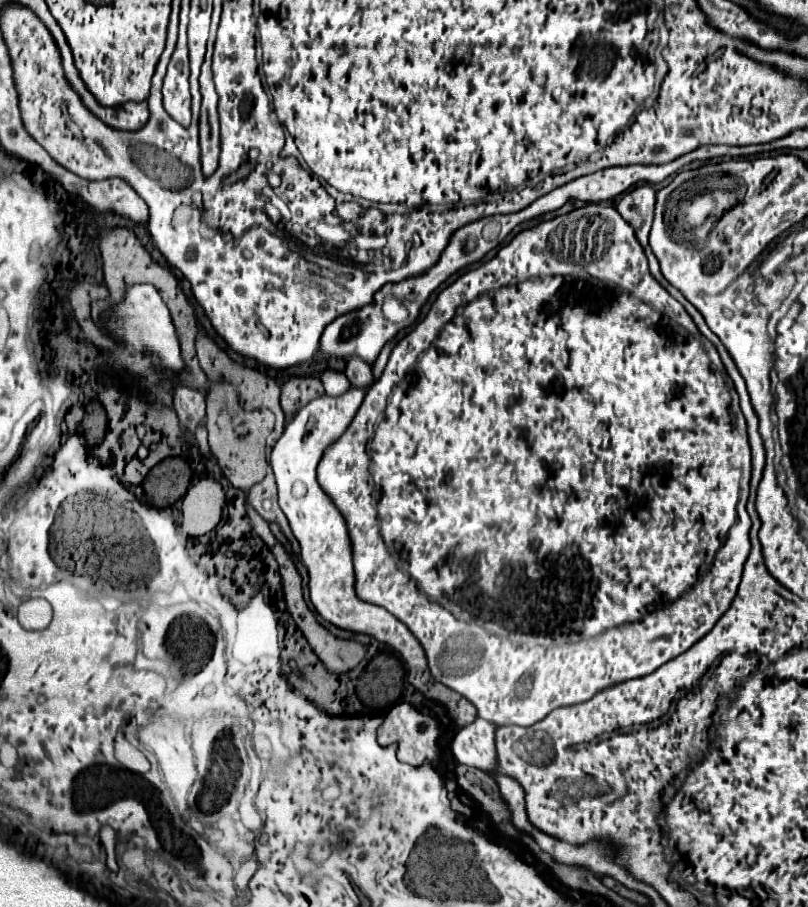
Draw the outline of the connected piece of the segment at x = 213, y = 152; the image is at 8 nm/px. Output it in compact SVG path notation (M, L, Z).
M210 135L208 141L202 141L202 171L210 177L218 167L220 155L220 135Z

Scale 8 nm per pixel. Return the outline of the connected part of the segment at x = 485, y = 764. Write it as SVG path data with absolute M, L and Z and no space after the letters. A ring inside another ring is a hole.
M476 719L468 727L460 729L452 741L452 753L456 761L494 773L496 771L494 731L496 727L484 719Z

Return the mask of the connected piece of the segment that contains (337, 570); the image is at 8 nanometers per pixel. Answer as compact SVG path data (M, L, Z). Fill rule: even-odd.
M388 343L380 351L380 355L372 363L372 367L366 361L360 361L360 357L346 359L344 375L352 383L350 391L346 391L344 395L338 395L338 397L322 395L322 397L316 397L314 401L310 401L308 405L304 405L292 417L292 421L284 429L284 435L274 445L272 455L270 455L270 463L272 463L276 483L278 483L280 509L288 517L292 533L294 533L294 537L298 539L298 543L302 547L300 557L302 557L302 563L306 565L308 575L310 575L308 589L310 589L310 601L312 601L314 609L328 623L336 625L338 629L370 635L376 641L388 645L396 653L400 653L400 657L404 659L404 663L408 667L410 685L414 685L414 689L418 689L424 697L442 703L446 707L448 715L454 719L454 723L458 727L464 727L470 721L474 721L474 707L462 695L454 693L446 685L436 683L432 679L432 675L428 671L428 665L426 665L424 649L412 637L408 627L402 621L398 621L394 615L390 615L384 607L364 603L356 597L356 593L354 593L352 547L350 547L350 537L348 537L344 517L334 507L330 497L326 493L322 493L322 489L316 481L316 465L322 459L324 449L328 445L332 445L346 431L346 427L354 419L354 415L356 415L356 411L358 411L358 407L360 407L360 403L365 397L366 383L372 381L370 379L372 375L374 375L374 381L378 381L378 377L382 375L384 367L386 367L390 351L392 351L392 343ZM356 387L360 387L360 389L356 389Z

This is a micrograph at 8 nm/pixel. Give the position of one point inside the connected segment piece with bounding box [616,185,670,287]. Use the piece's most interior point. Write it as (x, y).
(637, 206)

